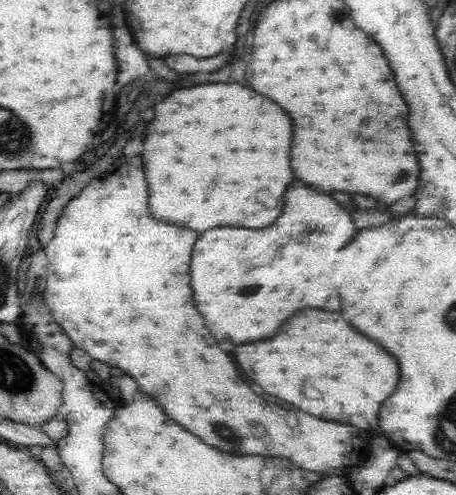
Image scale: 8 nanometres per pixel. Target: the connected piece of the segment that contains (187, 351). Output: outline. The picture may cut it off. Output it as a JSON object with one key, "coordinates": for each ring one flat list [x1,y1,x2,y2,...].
{"coordinates":[[141,155,121,157,121,165,115,165,117,163,65,203,57,217,54,237,45,249,49,265,44,303,56,324,71,338,72,345,87,351,92,359,101,359,107,366,119,367,129,373,141,391,161,397,157,401,171,419,179,421,185,429,191,429,213,447,243,455,283,455,291,457,299,467,319,473,342,473,347,466,362,462,369,450,367,431,323,421,303,411,281,409,255,395,239,377,237,365,219,349,217,339,207,331,193,301,189,265,199,233,163,223,147,211,149,189]]}

